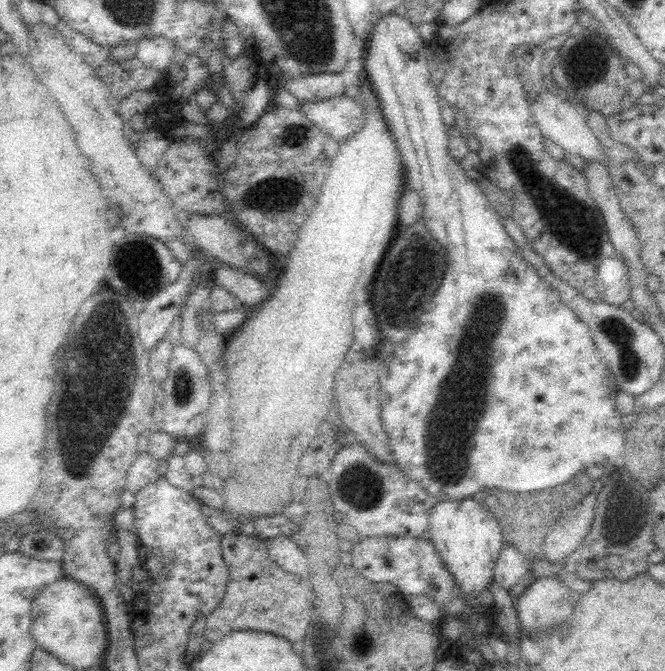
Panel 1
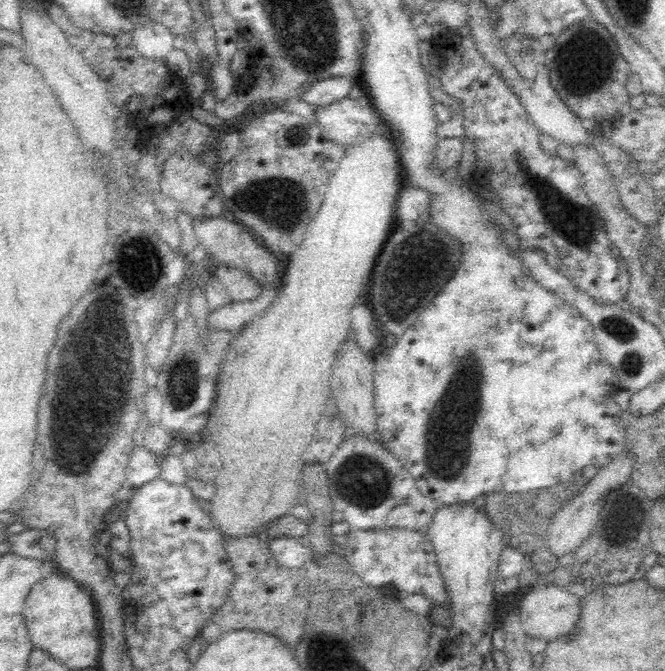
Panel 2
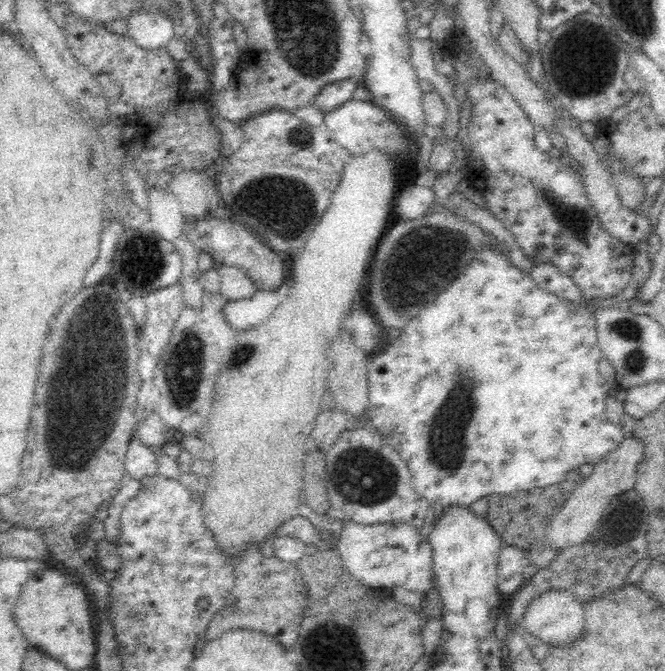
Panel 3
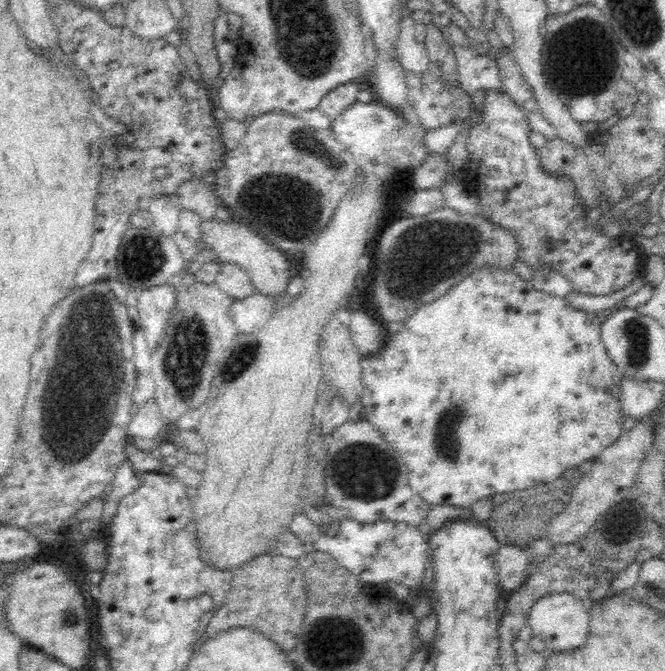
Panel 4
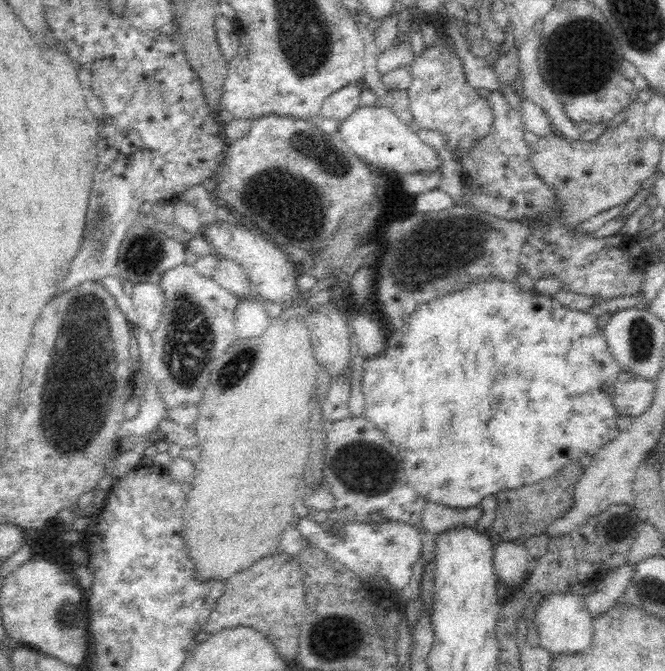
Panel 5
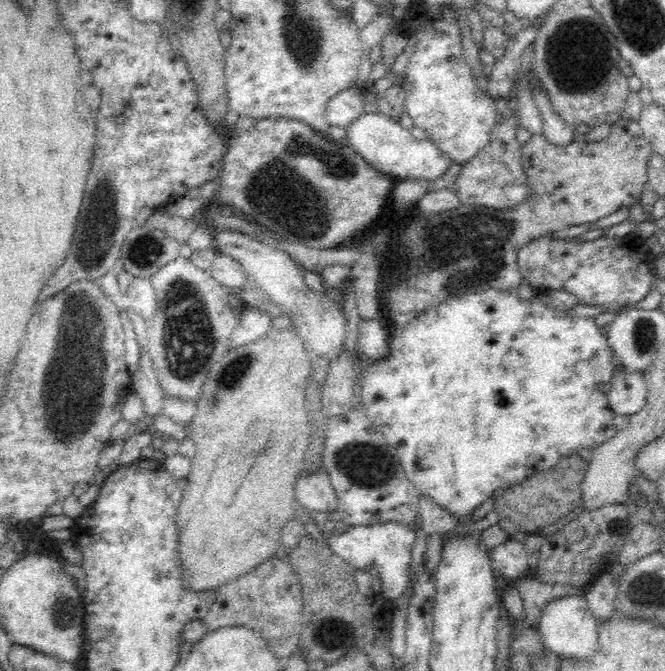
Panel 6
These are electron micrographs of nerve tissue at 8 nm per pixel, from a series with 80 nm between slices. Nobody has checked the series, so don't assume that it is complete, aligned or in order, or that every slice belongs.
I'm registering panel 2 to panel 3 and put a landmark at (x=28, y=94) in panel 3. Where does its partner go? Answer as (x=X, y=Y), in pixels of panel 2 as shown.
(x=28, y=94)

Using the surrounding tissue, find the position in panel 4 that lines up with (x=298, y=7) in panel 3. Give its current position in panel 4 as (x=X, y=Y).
(x=298, y=7)

